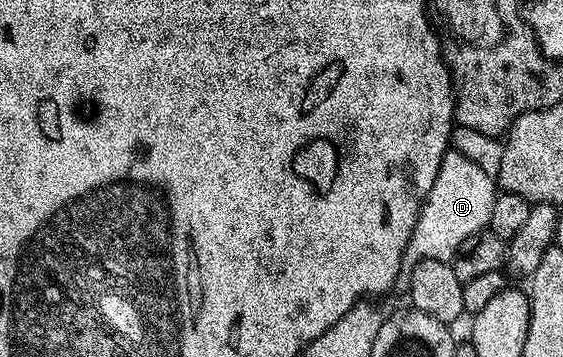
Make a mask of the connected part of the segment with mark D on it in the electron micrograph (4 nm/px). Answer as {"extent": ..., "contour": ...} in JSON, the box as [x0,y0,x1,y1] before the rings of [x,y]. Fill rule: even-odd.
{"extent":[399,149,497,281],"contour":[[[449,149],[441,161],[441,169],[437,169],[437,181],[433,181],[433,189],[419,210],[413,237],[409,237],[409,245],[403,254],[399,279],[407,281],[414,267],[426,259],[451,263],[467,238],[490,228],[496,194],[497,183],[493,176],[464,153]]]}

